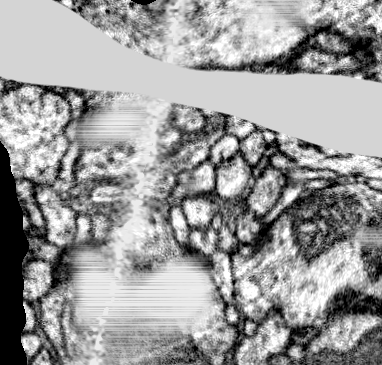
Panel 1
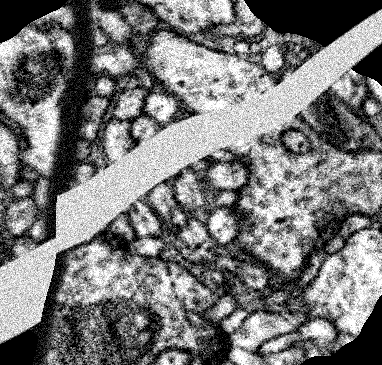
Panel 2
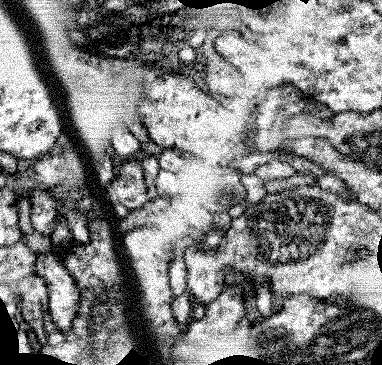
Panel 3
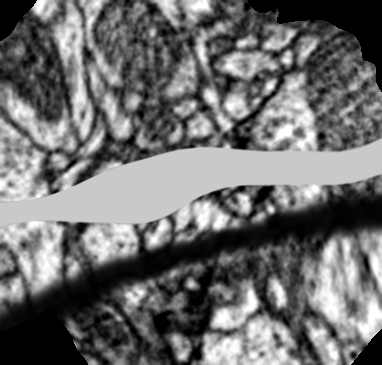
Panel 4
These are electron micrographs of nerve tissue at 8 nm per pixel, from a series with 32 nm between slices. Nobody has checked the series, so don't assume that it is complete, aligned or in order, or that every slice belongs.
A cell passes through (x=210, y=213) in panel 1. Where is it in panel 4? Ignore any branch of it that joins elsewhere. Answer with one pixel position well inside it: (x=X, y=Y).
(x=239, y=201)

